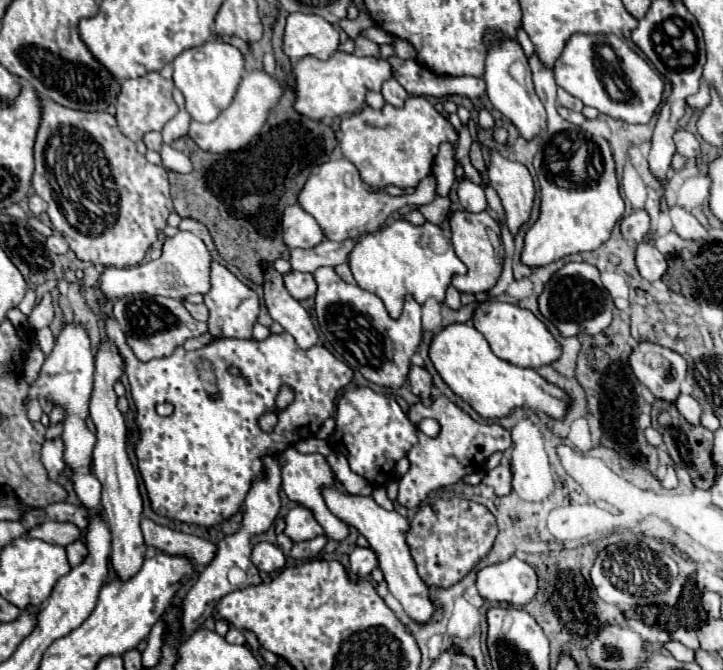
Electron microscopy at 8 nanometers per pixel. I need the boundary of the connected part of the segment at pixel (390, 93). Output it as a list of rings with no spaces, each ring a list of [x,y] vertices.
[[[392,78],[392,80],[386,80],[386,82],[382,84],[382,96],[384,96],[384,100],[386,100],[388,104],[392,104],[392,106],[402,106],[404,100],[408,98],[408,92]]]

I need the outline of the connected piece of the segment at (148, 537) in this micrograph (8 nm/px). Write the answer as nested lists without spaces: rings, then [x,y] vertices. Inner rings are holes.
[[[150,518],[142,520],[142,532],[148,546],[172,556],[186,556],[198,566],[208,566],[212,556],[216,556],[216,544],[198,536],[170,530],[166,526],[158,526]]]

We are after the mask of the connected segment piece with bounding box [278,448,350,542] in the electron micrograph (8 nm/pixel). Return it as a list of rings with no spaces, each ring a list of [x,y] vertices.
[[[288,448],[286,452],[282,452],[278,456],[278,462],[282,466],[282,490],[286,492],[286,496],[290,500],[302,504],[316,516],[316,522],[324,528],[324,534],[328,540],[336,540],[336,542],[346,540],[348,532],[350,532],[348,524],[344,524],[344,520],[340,520],[338,516],[332,516],[328,506],[324,504],[324,496],[320,496],[320,488],[336,486],[336,476],[334,476],[328,460],[322,454],[300,454],[294,448]]]

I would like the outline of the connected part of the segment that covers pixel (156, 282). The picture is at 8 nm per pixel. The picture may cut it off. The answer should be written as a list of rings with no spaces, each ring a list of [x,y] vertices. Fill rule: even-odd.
[[[178,232],[176,236],[166,238],[164,248],[162,248],[162,256],[158,260],[134,266],[134,268],[106,268],[98,282],[100,282],[100,290],[108,296],[108,298],[122,298],[128,294],[160,294],[160,296],[168,296],[168,298],[176,298],[182,300],[190,294],[206,294],[210,288],[210,264],[212,264],[212,256],[206,248],[206,244],[194,236],[192,232]]]

